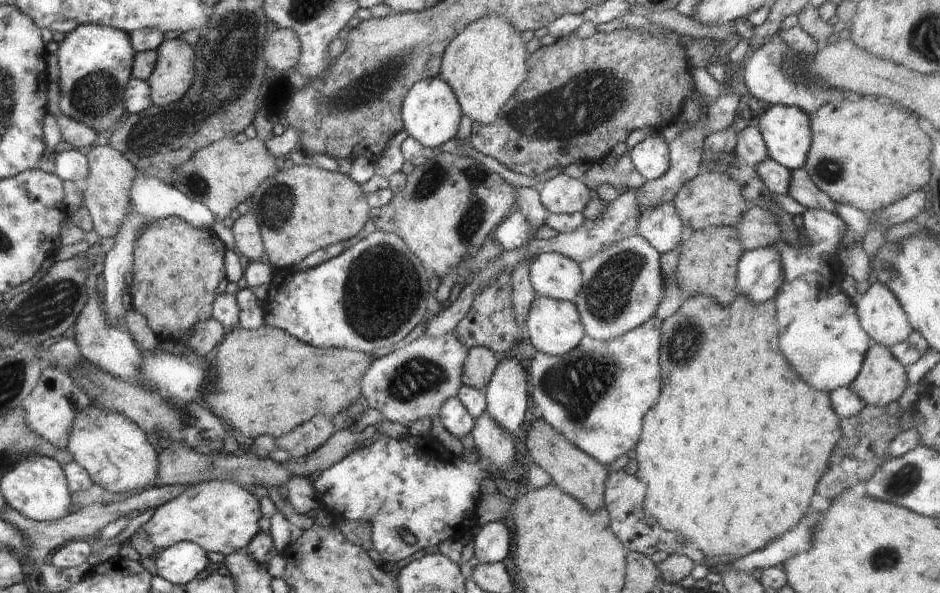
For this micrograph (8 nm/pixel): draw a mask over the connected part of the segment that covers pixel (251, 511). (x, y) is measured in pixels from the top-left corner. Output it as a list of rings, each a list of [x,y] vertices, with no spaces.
[[[212,479],[189,486],[180,496],[156,508],[152,517],[141,528],[144,528],[148,540],[152,542],[157,551],[182,541],[190,541],[198,544],[207,553],[218,552],[218,554],[228,556],[248,546],[248,543],[258,534],[261,530],[258,526],[260,516],[262,513],[259,500],[254,495],[232,481]]]

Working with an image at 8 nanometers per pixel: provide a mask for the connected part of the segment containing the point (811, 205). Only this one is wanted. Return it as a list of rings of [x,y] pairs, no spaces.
[[[804,167],[791,171],[787,194],[799,202],[803,210],[822,209],[835,213],[837,204],[814,184]]]

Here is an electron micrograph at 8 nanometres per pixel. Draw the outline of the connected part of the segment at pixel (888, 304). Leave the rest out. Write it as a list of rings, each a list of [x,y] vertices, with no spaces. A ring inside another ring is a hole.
[[[880,281],[870,284],[870,286],[855,300],[857,315],[864,329],[870,336],[872,342],[883,344],[891,349],[895,344],[906,341],[913,331],[908,316],[901,307],[899,300],[894,293]]]

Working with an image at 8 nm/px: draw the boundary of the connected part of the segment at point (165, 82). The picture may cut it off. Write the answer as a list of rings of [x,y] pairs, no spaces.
[[[166,39],[156,50],[157,61],[147,83],[154,105],[165,107],[187,94],[195,77],[195,54],[184,39]]]

